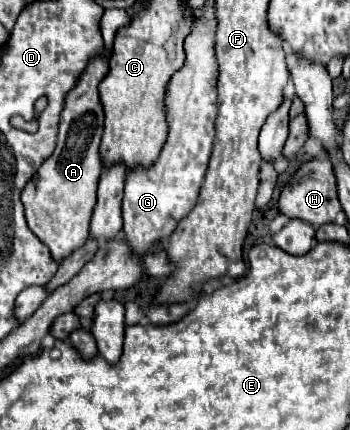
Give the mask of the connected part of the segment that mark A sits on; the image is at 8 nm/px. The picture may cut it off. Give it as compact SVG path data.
M105 53L95 55L95 59L91 59L87 63L83 75L79 75L77 85L67 93L65 105L61 111L61 121L59 121L57 147L55 147L53 155L41 163L37 177L29 179L29 183L25 185L25 189L21 193L29 229L49 247L49 251L57 263L63 261L65 257L69 257L73 251L77 251L77 247L81 247L89 237L89 221L93 215L93 207L97 203L97 179L101 177L101 171L103 171L103 165L99 159L99 143L101 143L101 133L103 133L103 107L99 101L97 87L109 73L109 57L111 55L105 55Z

